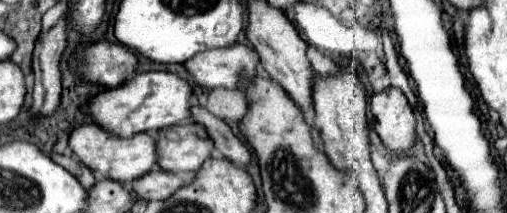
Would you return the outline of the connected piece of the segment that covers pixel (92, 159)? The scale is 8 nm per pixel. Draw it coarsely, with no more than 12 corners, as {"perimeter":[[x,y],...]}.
{"perimeter":[[97,124],[69,134],[77,158],[51,154],[85,190],[95,176],[131,184],[153,170],[155,138],[113,138]]}

